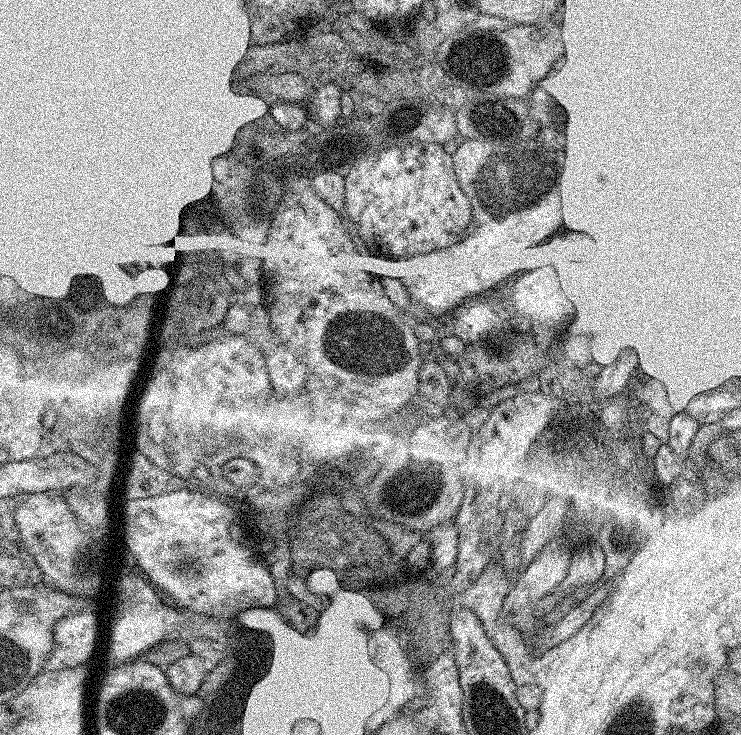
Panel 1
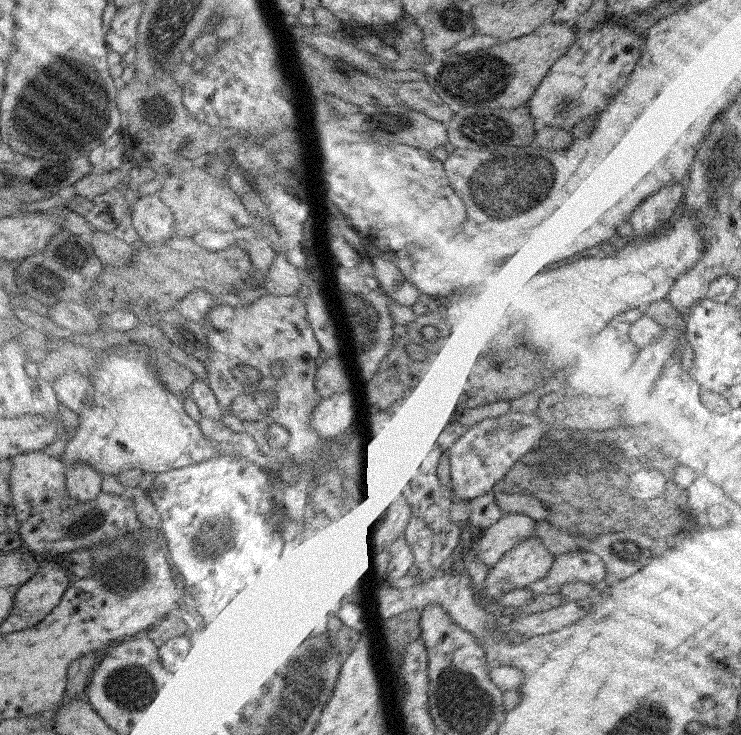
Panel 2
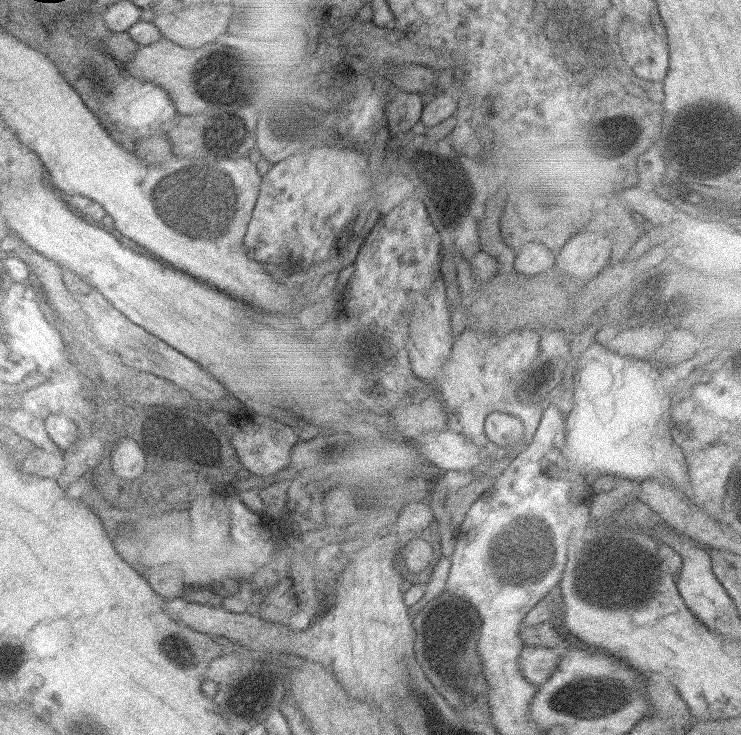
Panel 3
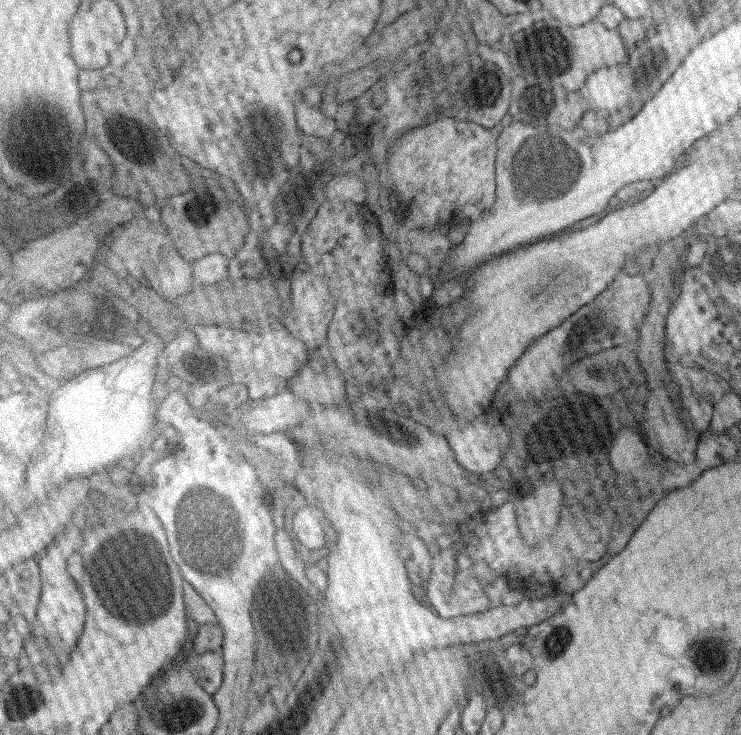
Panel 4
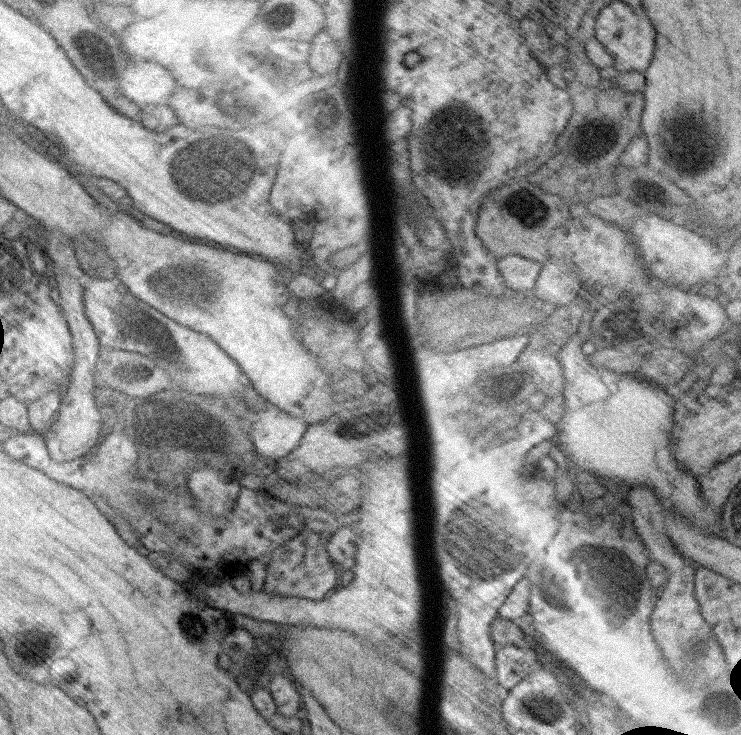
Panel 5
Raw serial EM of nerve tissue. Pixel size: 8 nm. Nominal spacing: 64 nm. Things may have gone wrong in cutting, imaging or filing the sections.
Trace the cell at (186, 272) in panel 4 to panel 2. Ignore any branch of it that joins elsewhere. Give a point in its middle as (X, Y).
(153, 218)

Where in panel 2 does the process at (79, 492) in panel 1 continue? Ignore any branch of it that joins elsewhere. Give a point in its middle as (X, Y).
(85, 482)

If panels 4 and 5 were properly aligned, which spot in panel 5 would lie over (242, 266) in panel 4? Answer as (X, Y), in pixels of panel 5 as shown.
(482, 271)

